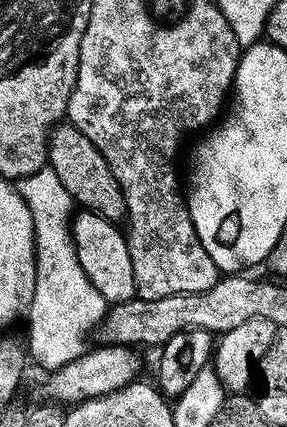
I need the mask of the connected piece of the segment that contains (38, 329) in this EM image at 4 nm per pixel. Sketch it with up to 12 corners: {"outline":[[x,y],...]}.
{"outline":[[50,168],[17,189],[33,218],[27,346],[44,371],[88,349],[109,303],[71,239]]}

